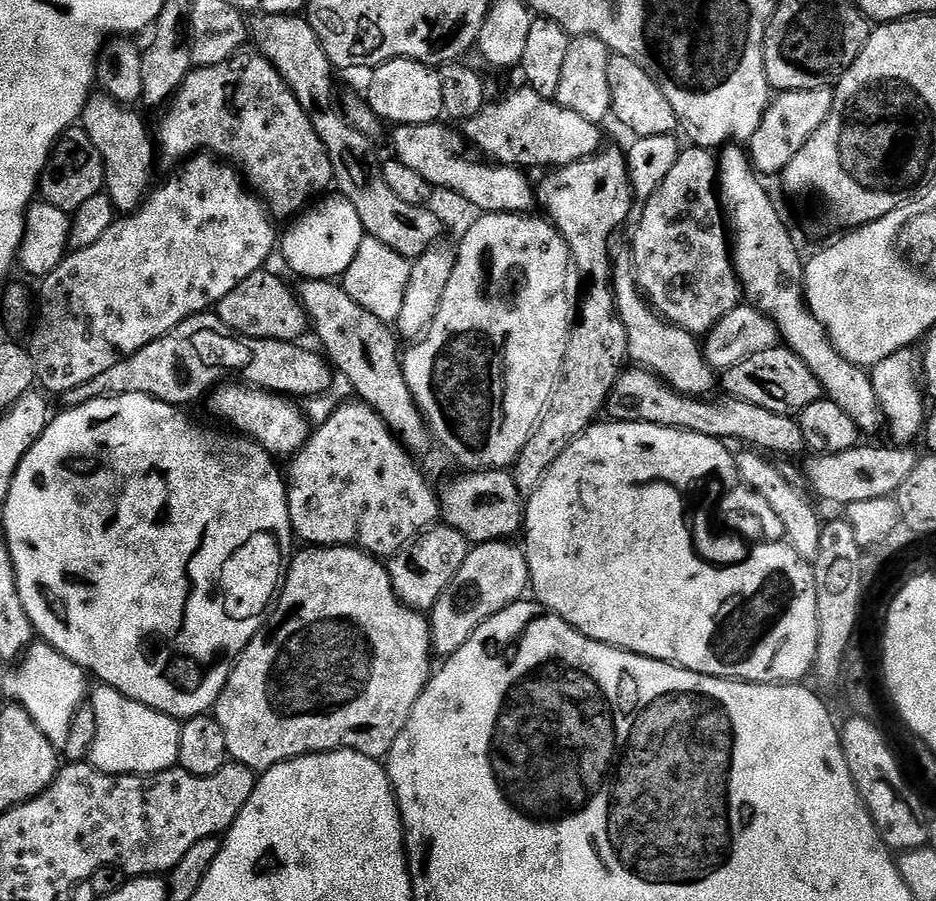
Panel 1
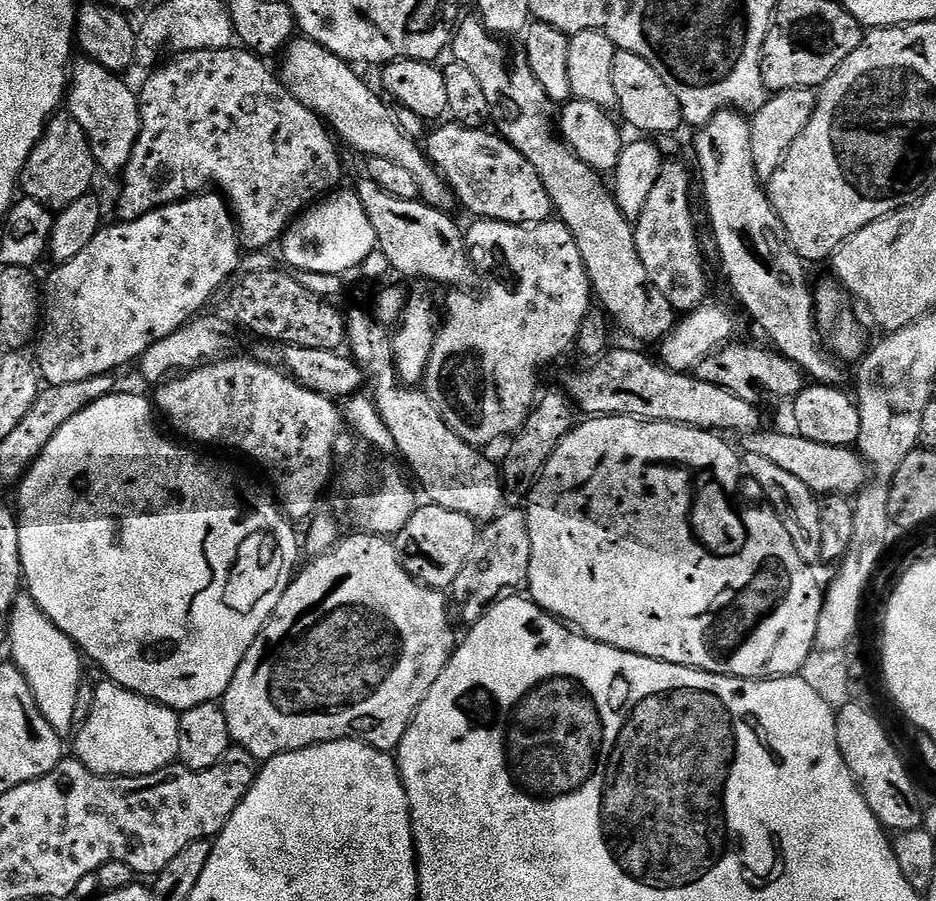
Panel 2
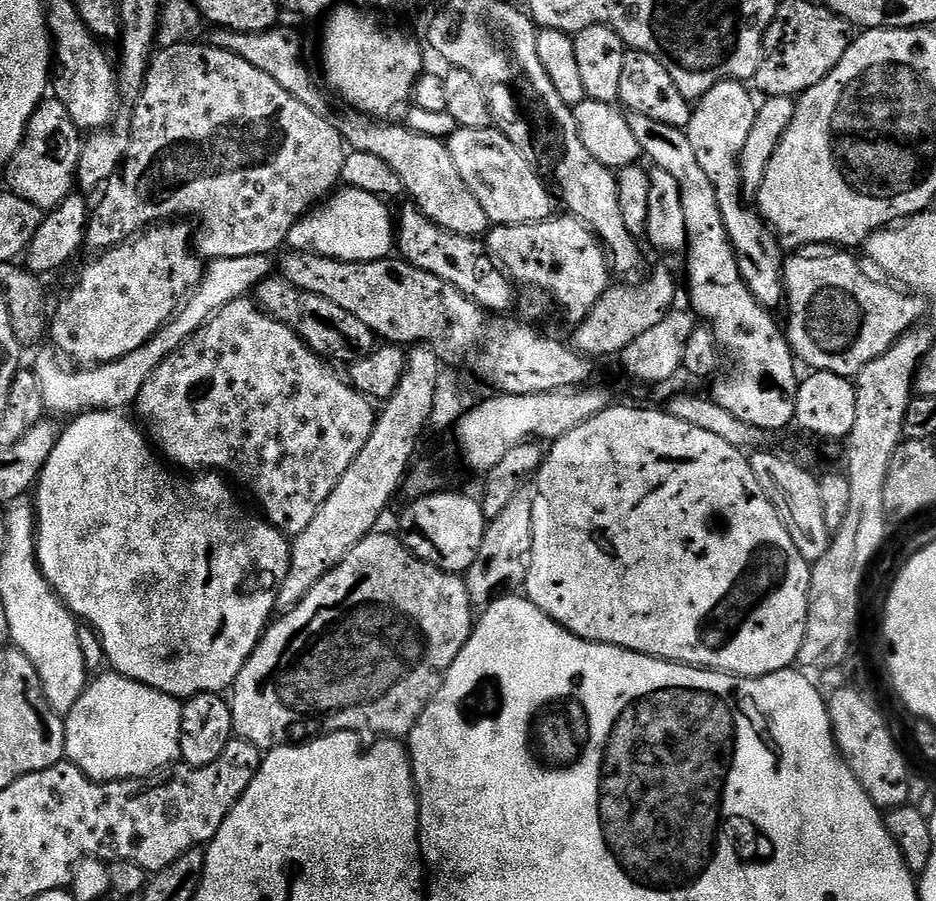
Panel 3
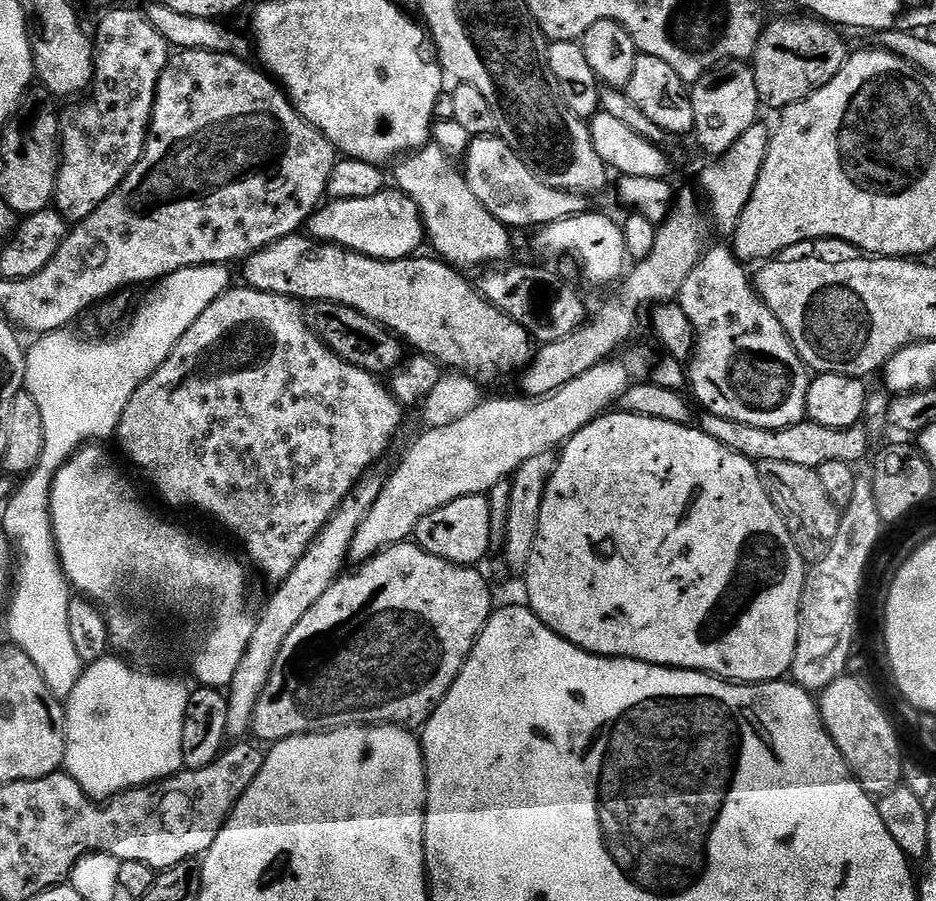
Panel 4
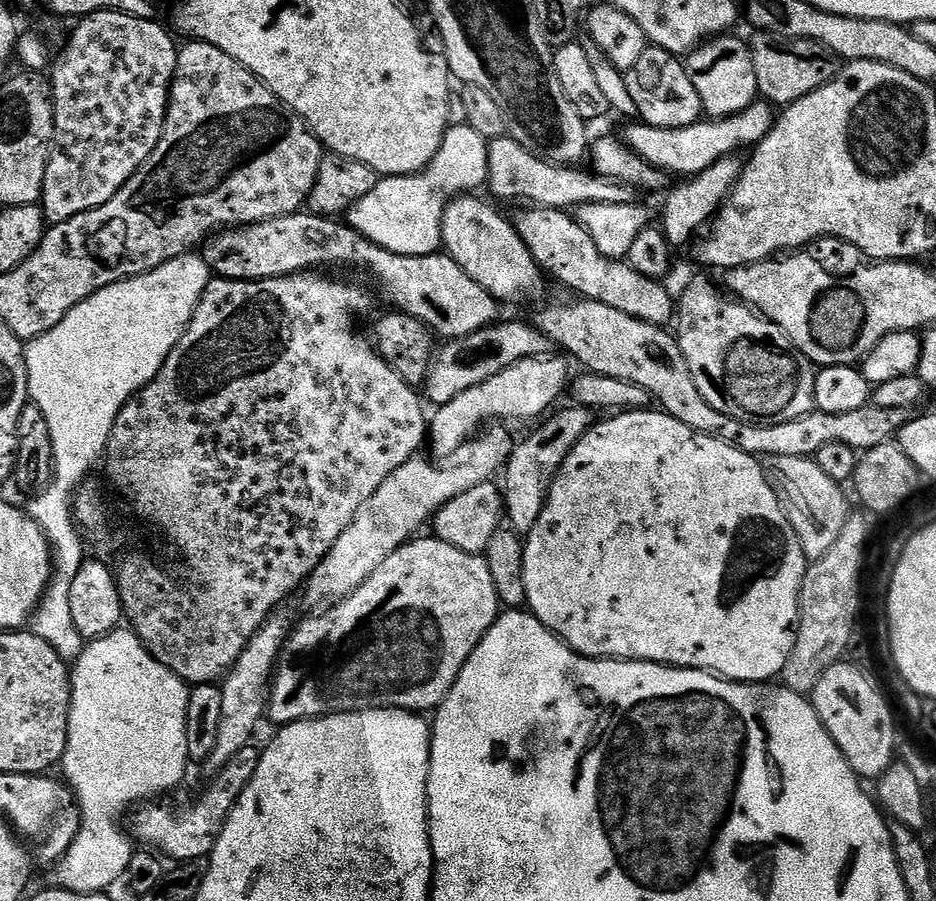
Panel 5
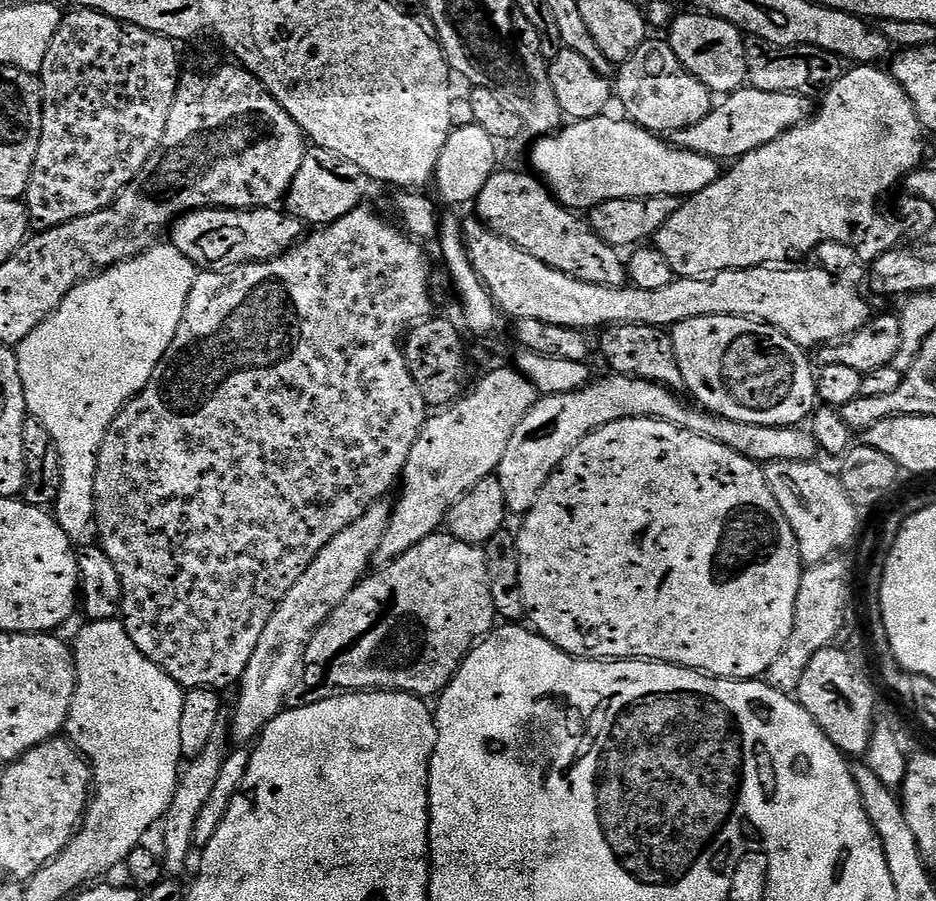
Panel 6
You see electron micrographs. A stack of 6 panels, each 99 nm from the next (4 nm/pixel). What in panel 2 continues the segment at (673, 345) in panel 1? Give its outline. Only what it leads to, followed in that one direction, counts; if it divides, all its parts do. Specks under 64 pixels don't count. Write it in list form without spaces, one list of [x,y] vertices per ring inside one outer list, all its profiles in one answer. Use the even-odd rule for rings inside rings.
[[[478,18],[468,19],[461,19],[456,29],[450,45],[451,55],[456,55],[453,56],[455,63],[464,64],[478,77],[478,82],[482,82],[482,90],[486,90],[486,98],[490,98],[495,109],[495,119],[504,123],[498,128],[499,135],[538,170],[538,178],[542,178],[542,186],[546,186],[552,199],[555,215],[571,230],[582,250],[599,307],[620,323],[626,335],[644,344],[663,341],[675,328],[678,313],[650,282],[636,245],[633,221],[620,213],[611,187],[603,180],[605,177],[584,162],[561,137],[556,121],[557,105],[534,76],[528,53],[517,50],[511,60],[503,39],[493,36]]]

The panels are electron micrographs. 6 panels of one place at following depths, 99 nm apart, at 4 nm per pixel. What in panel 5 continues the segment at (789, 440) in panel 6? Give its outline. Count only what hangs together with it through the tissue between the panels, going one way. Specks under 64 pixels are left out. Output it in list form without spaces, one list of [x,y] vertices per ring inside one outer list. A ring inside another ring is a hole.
[[[571,407],[564,408],[561,412],[553,411],[543,421],[545,424],[541,428],[534,429],[521,444],[519,441],[513,447],[512,453],[508,456],[508,463],[502,469],[502,477],[504,476],[502,495],[506,520],[521,534],[527,534],[534,526],[534,522],[538,522],[538,514],[542,514],[552,479],[564,465],[570,450],[588,433],[594,423],[593,413],[589,409]]]

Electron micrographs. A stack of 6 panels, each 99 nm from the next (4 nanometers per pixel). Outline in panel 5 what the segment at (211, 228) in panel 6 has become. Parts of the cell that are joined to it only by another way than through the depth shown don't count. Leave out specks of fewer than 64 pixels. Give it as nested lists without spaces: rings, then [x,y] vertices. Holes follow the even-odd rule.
[[[308,210],[282,218],[270,218],[266,222],[247,224],[244,228],[225,228],[223,232],[208,237],[203,245],[202,255],[213,273],[225,280],[276,280],[279,276],[308,274],[313,270],[365,268],[366,271],[372,272],[381,294],[392,303],[389,305],[393,309],[413,316],[437,337],[444,336],[445,341],[461,340],[463,336],[474,334],[487,328],[489,324],[497,323],[498,320],[496,297],[490,295],[482,286],[478,286],[478,282],[474,282],[474,278],[470,278],[470,274],[466,274],[466,270],[462,270],[462,266],[458,266],[458,262],[454,262],[451,256],[399,256],[371,244],[365,236],[349,228],[347,223],[336,218],[317,216]]]

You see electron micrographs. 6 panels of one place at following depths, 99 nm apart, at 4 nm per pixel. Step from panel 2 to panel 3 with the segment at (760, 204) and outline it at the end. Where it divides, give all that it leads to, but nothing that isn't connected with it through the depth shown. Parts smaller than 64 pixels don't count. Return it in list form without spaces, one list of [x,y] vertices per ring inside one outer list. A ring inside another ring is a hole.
[[[738,80],[718,82],[718,86],[714,86],[714,90],[707,92],[693,107],[686,131],[690,138],[690,146],[694,146],[694,154],[697,155],[702,170],[706,170],[710,182],[714,182],[724,225],[730,234],[736,255],[740,257],[740,269],[748,289],[765,308],[776,310],[776,307],[779,304],[781,307],[786,300],[784,292],[786,252],[780,249],[781,241],[777,233],[769,227],[759,211],[755,207],[747,208],[746,205],[740,204],[740,192],[742,193],[740,155],[746,146],[746,138],[750,138],[750,130],[754,130],[754,118],[758,107],[758,100],[748,93],[748,88],[747,83]]]

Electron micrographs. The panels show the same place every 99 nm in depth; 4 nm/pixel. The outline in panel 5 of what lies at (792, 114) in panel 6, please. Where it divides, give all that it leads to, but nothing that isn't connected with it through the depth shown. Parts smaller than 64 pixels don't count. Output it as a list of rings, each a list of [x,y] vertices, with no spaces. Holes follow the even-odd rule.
[[[757,102],[733,116],[722,116],[719,118],[701,118],[695,124],[685,128],[656,128],[653,124],[643,122],[632,122],[622,135],[623,143],[627,144],[632,151],[637,152],[644,159],[645,164],[652,165],[653,168],[660,169],[665,174],[680,176],[676,178],[691,178],[702,174],[714,162],[718,162],[723,156],[736,156],[740,151],[751,150],[760,144],[768,136],[768,131],[774,123],[773,105],[767,102]]]

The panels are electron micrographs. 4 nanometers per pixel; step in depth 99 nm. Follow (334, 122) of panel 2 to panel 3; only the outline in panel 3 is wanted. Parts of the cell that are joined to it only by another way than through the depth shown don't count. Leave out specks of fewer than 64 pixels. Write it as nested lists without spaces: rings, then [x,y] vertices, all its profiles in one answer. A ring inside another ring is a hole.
[[[277,26],[268,32],[216,30],[213,31],[214,34],[210,40],[215,47],[225,48],[227,52],[238,54],[238,58],[246,58],[246,62],[250,62],[250,66],[258,66],[258,70],[262,70],[262,74],[270,74],[270,78],[274,78],[274,82],[278,82],[278,86],[282,86],[282,90],[286,90],[291,96],[298,98],[298,102],[302,102],[302,106],[310,106],[310,110],[321,114],[327,113],[329,110],[327,109],[328,100],[324,97],[325,89],[318,76],[318,81],[316,81],[311,66],[304,61],[303,38],[296,32],[283,32],[282,28]],[[348,115],[352,116],[337,119],[335,125],[351,151],[374,154],[382,158],[382,162],[388,163],[390,170],[402,178],[404,192],[412,195],[409,196],[411,203],[420,208],[426,218],[459,236],[480,238],[489,231],[490,221],[486,210],[482,210],[482,202],[474,198],[462,174],[458,174],[458,166],[454,166],[454,158],[443,139],[415,132],[412,128],[399,128],[396,124],[388,124],[392,122],[381,122],[371,116]]]

